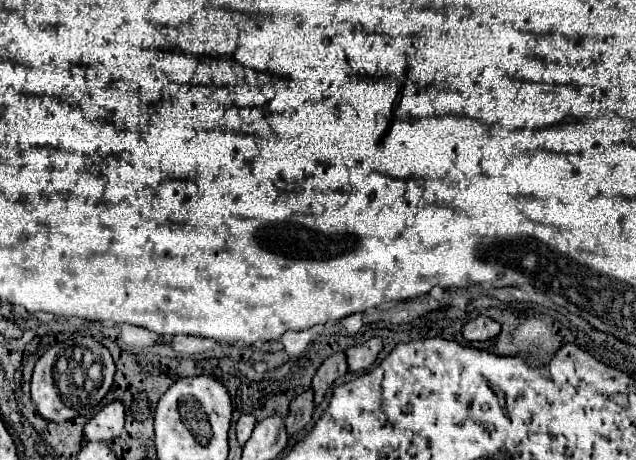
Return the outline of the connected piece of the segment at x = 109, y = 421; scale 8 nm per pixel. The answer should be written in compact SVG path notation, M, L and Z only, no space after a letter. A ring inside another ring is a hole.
M119 400L107 404L97 416L85 424L85 440L89 442L111 442L123 430L125 408Z

